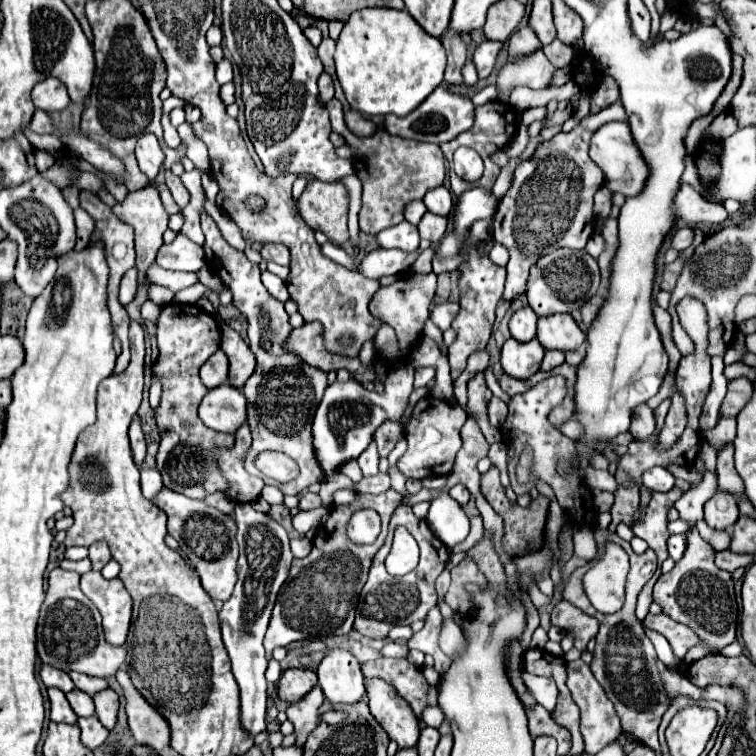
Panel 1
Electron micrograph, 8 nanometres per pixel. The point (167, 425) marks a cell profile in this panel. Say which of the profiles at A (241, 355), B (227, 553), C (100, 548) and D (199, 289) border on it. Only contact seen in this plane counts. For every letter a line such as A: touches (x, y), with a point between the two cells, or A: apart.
A: touches (220, 335)
B: touches (182, 493)
C: apart
D: touches (184, 303)

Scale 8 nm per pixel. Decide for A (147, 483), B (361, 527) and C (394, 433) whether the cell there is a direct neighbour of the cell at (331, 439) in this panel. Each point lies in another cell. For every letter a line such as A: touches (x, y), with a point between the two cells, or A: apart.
A: apart
B: apart
C: touches (382, 423)

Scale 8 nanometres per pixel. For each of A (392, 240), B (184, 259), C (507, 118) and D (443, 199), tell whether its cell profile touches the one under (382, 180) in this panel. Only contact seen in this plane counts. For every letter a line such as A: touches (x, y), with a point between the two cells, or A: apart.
A: touches (390, 226)
B: apart
C: touches (443, 154)
D: touches (430, 190)

